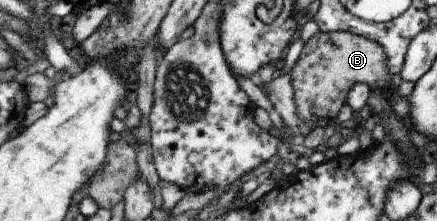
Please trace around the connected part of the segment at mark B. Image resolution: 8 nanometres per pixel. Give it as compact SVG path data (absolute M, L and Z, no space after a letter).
M346 31L314 33L304 44L304 48L291 70L296 114L308 128L324 127L338 116L338 111L346 104L347 92L356 82L370 86L372 90L385 90L392 80L386 66L386 56L380 44L368 38Z

